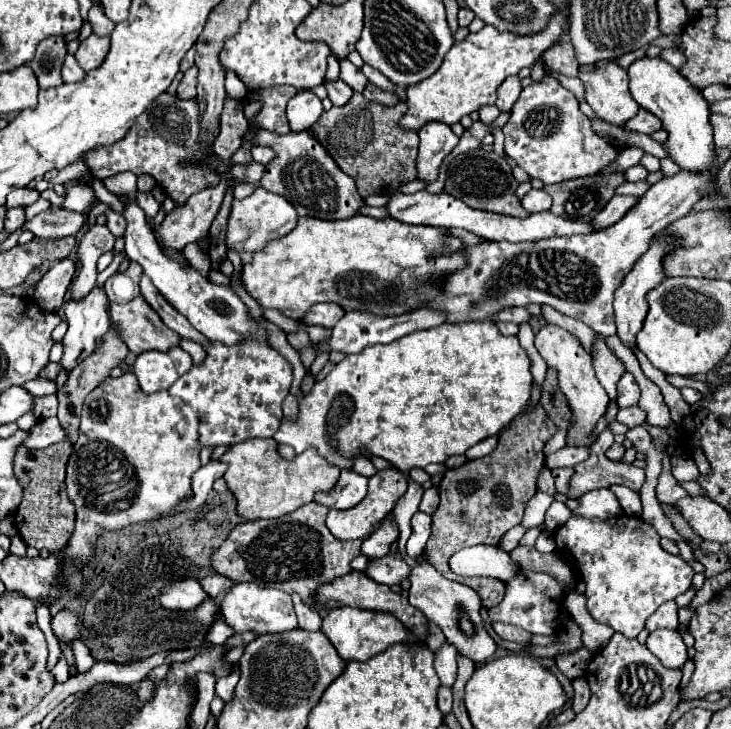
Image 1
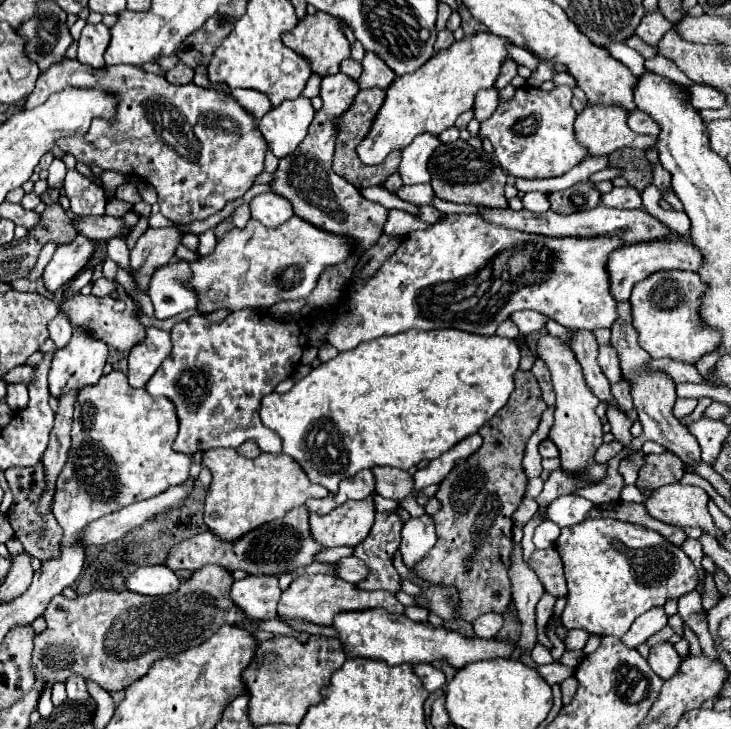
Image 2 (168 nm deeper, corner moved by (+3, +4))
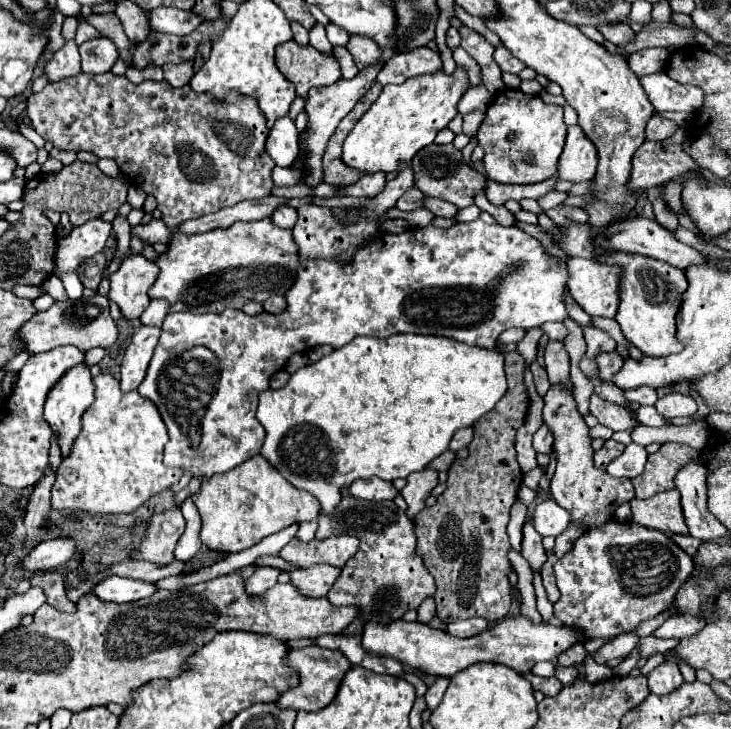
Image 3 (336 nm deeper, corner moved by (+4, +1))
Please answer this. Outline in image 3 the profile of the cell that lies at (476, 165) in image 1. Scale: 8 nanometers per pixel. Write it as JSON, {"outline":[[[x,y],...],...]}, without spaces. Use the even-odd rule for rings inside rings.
{"outline":[[[433,143],[433,145],[423,147],[411,159],[411,169],[413,169],[413,175],[415,175],[415,187],[423,195],[449,201],[449,203],[453,203],[461,209],[473,205],[473,195],[483,191],[483,185],[485,185],[485,177],[481,173],[469,169],[461,159],[461,151],[457,151],[451,143],[447,143],[447,145],[435,145]],[[441,159],[445,159],[445,161],[441,161]]]}

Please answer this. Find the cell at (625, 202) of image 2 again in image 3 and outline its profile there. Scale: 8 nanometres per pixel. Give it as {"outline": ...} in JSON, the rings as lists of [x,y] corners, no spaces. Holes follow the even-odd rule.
{"outline":[[[645,141],[633,155],[629,187],[633,191],[657,187],[679,173],[695,167],[695,161],[683,151],[683,145],[663,145],[663,141]]]}

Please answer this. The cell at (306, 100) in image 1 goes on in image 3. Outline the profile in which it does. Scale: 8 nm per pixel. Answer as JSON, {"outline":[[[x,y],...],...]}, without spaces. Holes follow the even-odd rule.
{"outline":[[[289,117],[279,119],[279,123],[275,123],[275,127],[269,131],[265,149],[279,167],[289,167],[295,161],[299,155],[299,143],[295,123]]]}

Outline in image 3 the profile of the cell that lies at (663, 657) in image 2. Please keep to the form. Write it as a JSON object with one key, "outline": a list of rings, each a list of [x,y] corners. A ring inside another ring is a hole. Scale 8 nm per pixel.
{"outline":[[[667,661],[649,673],[647,685],[649,685],[649,691],[655,695],[669,695],[683,685],[683,675],[681,675],[677,663]]]}

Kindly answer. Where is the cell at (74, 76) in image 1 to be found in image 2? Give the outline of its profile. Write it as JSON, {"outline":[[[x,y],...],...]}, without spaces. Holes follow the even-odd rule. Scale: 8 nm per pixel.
{"outline":[[[62,58],[62,62],[50,66],[40,74],[36,90],[26,100],[26,108],[36,108],[48,100],[52,92],[58,92],[64,86],[78,88],[102,88],[118,94],[120,108],[116,120],[92,120],[92,126],[86,136],[62,140],[60,150],[72,154],[78,162],[86,166],[100,166],[102,170],[116,170],[128,176],[140,176],[142,180],[150,180],[150,184],[158,192],[158,204],[164,218],[174,224],[190,224],[194,220],[208,218],[224,208],[228,200],[236,200],[244,196],[254,178],[264,170],[264,154],[266,142],[260,132],[254,128],[252,116],[240,108],[240,104],[226,92],[214,88],[202,88],[192,84],[174,86],[168,84],[164,76],[148,74],[138,66],[110,66],[110,68],[92,68],[80,64],[78,60]]]}

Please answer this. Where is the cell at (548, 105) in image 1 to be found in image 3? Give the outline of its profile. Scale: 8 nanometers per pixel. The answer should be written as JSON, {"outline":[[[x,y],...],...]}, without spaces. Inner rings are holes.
{"outline":[[[517,89],[501,91],[487,107],[485,119],[477,131],[477,143],[485,149],[485,177],[497,183],[527,185],[541,183],[555,175],[559,151],[567,127],[563,123],[563,107],[547,105],[539,95],[525,95]]]}

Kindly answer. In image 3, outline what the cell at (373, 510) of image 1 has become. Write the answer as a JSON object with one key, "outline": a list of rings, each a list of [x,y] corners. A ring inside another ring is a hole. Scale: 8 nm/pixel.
{"outline":[[[339,535],[331,537],[325,541],[309,541],[309,543],[299,543],[299,539],[291,539],[279,553],[281,559],[287,563],[305,569],[311,565],[333,565],[333,567],[343,567],[347,559],[351,559],[359,549],[359,539],[351,535]]]}

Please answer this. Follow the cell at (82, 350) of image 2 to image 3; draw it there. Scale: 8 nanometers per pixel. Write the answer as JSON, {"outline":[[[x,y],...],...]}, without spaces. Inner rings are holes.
{"outline":[[[83,363],[79,367],[75,367],[75,371],[67,371],[67,375],[53,387],[51,395],[47,397],[43,419],[51,427],[53,435],[57,435],[57,443],[59,443],[63,459],[67,455],[71,455],[71,447],[73,447],[73,443],[75,443],[75,439],[77,439],[77,435],[81,431],[81,415],[85,413],[85,409],[89,407],[91,401],[93,401],[91,373],[89,373],[89,367],[83,365]]]}

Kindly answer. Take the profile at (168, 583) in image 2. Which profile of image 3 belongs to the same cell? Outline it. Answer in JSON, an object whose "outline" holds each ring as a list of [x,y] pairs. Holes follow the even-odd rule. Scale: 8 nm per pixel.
{"outline":[[[107,577],[103,583],[99,583],[93,589],[93,595],[103,603],[129,603],[139,601],[143,597],[153,595],[157,589],[151,583],[139,583],[135,579],[123,579],[123,577]]]}

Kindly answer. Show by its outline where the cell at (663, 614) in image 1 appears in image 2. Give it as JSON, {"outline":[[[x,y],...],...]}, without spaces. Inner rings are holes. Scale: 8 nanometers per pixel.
{"outline":[[[662,606],[650,608],[648,612],[640,614],[632,628],[626,632],[626,636],[622,638],[624,644],[628,644],[630,648],[638,648],[638,644],[646,642],[650,636],[654,636],[656,632],[660,632],[664,626],[668,626],[668,614],[664,612]]]}

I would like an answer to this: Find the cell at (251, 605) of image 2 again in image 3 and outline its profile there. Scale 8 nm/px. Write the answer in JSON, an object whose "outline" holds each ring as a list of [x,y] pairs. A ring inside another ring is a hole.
{"outline":[[[257,567],[255,573],[245,581],[245,589],[249,595],[263,595],[269,587],[277,583],[281,569],[279,567]]]}

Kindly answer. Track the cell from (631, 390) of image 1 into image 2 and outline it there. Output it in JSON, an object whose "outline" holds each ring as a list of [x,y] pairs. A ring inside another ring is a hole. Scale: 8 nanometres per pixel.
{"outline":[[[600,346],[598,362],[600,362],[600,368],[602,368],[602,372],[604,372],[604,376],[608,378],[610,384],[616,384],[624,378],[622,370],[620,370],[618,356],[616,356],[616,350],[612,346]]]}

